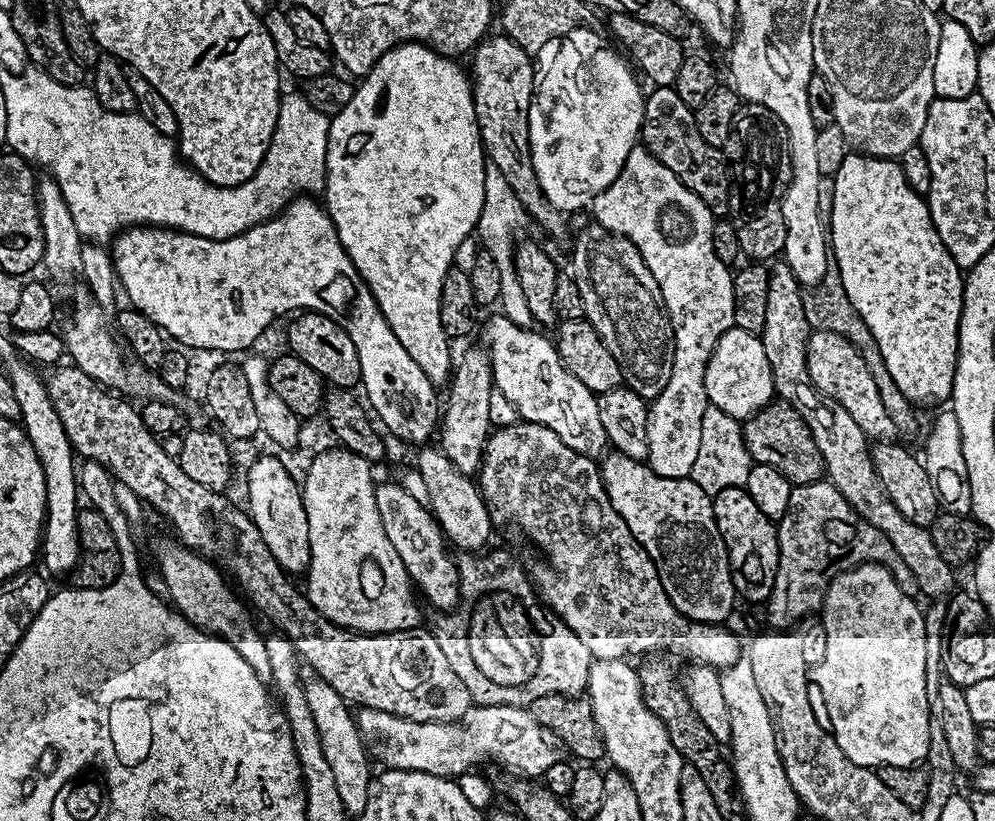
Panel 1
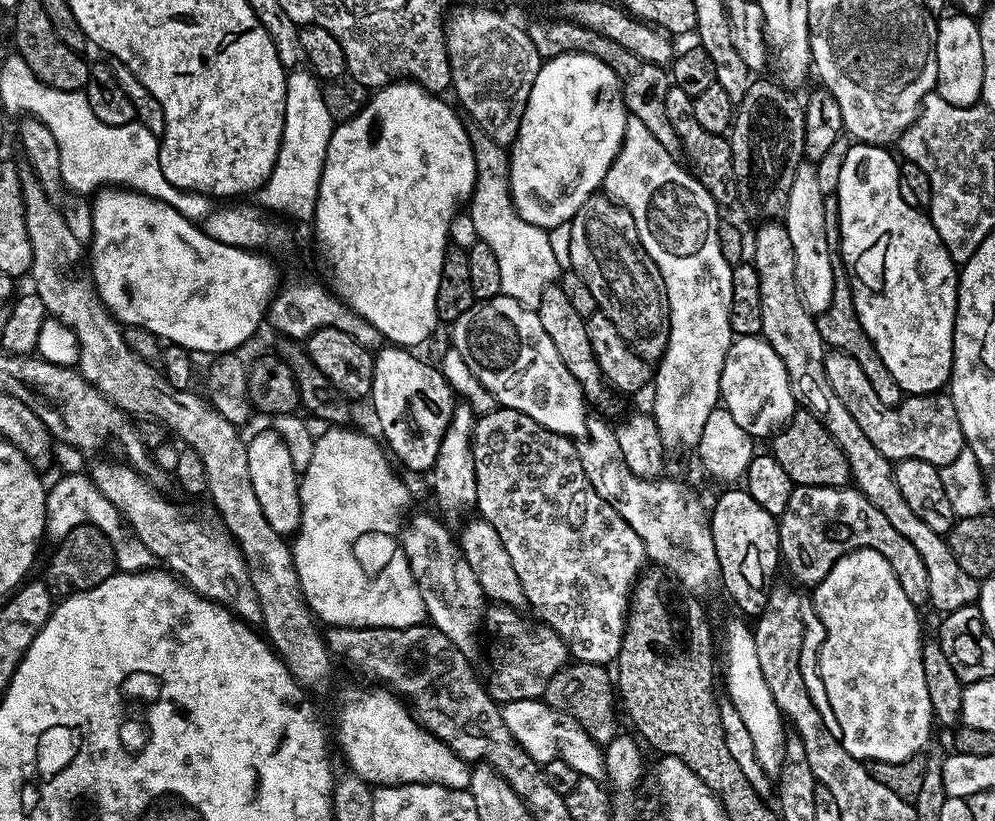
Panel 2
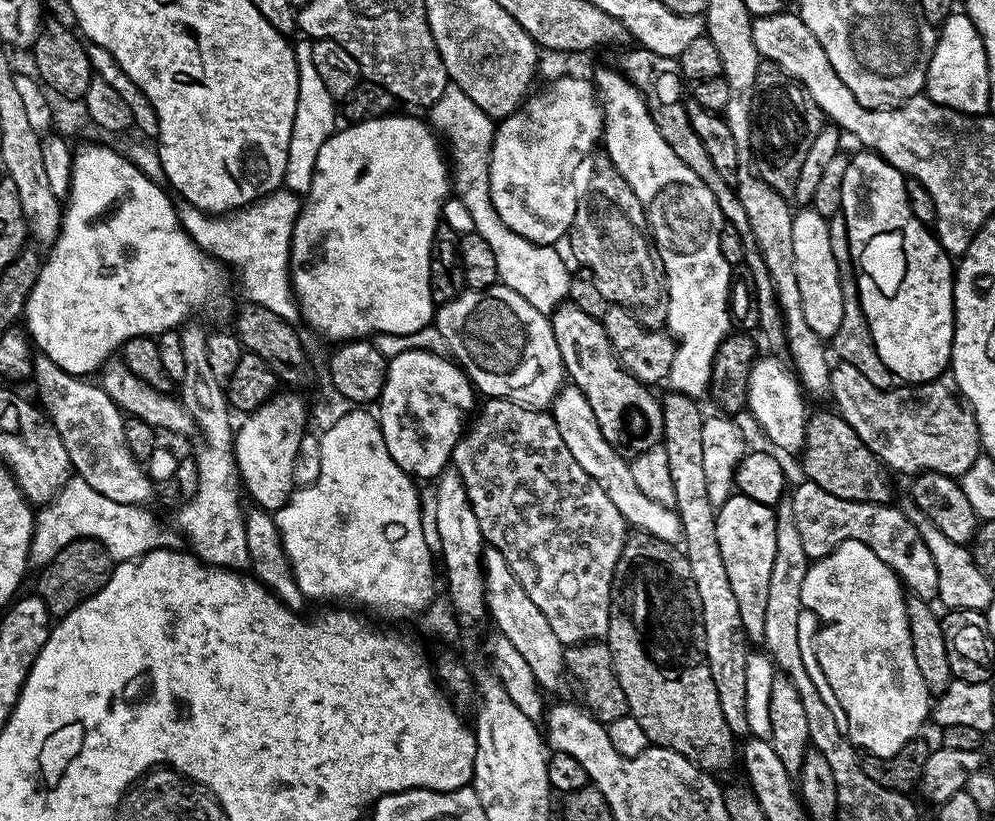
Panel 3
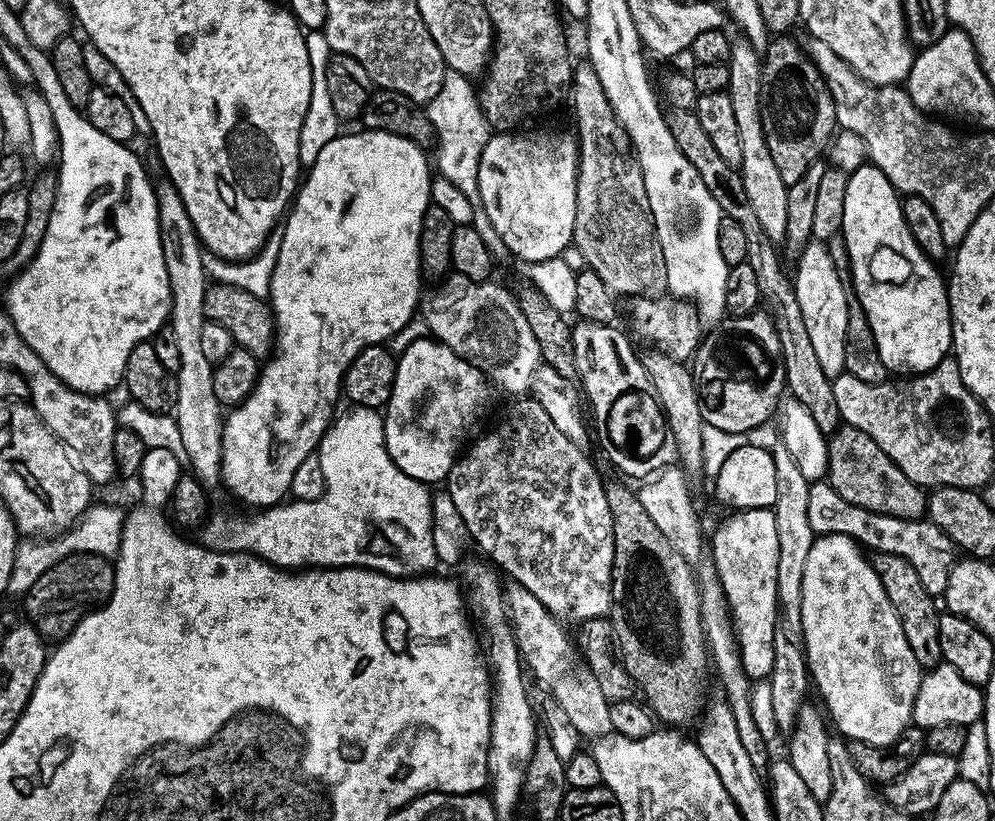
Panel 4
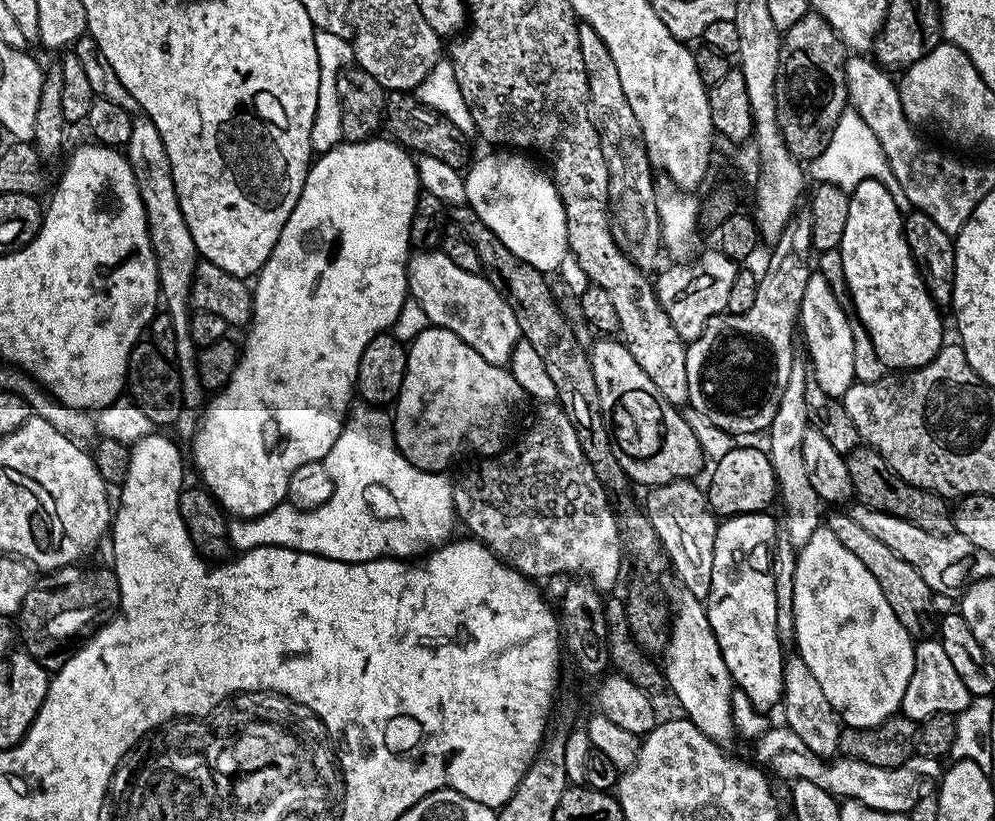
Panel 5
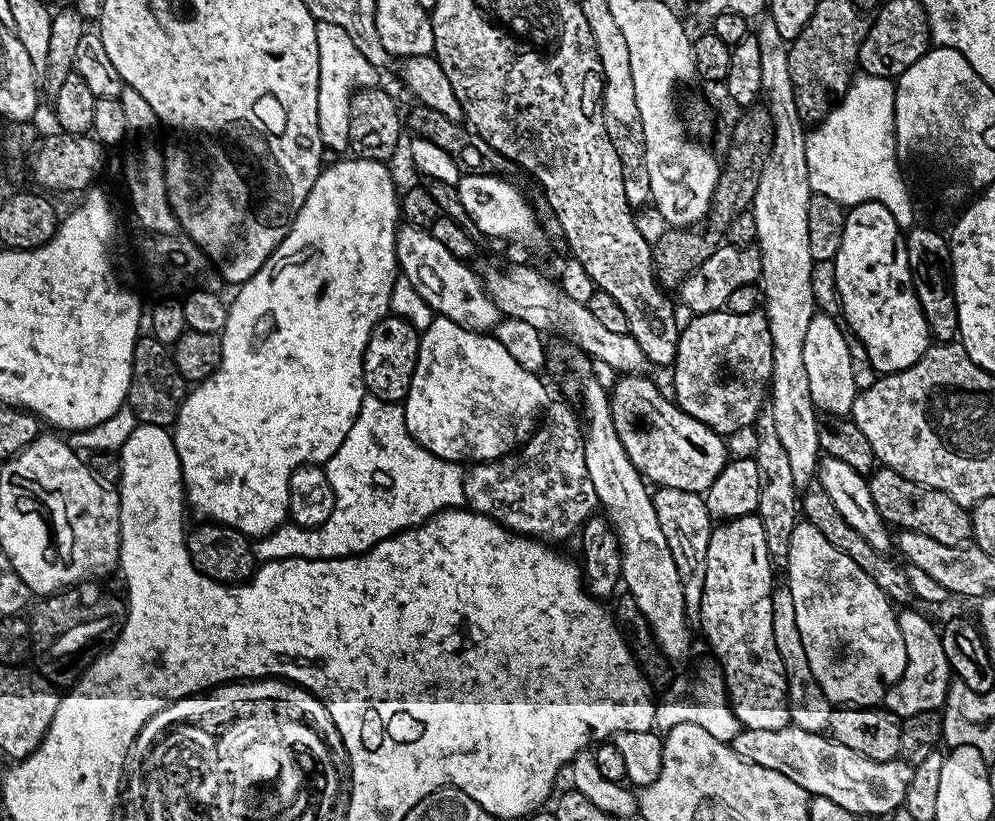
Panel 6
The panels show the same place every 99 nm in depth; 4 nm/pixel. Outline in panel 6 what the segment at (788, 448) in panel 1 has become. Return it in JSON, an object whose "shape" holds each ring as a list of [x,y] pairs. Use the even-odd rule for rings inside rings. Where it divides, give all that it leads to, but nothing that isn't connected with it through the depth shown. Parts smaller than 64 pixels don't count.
{"shape":[[[877,467],[867,477],[870,497],[878,508],[878,514],[888,526],[901,524],[904,530],[930,534],[934,542],[942,542],[946,546],[964,546],[973,539],[972,517],[969,509],[963,504],[954,502],[950,494],[933,488],[920,488],[914,482],[902,478],[892,468]],[[916,492],[918,493],[916,496]]]}

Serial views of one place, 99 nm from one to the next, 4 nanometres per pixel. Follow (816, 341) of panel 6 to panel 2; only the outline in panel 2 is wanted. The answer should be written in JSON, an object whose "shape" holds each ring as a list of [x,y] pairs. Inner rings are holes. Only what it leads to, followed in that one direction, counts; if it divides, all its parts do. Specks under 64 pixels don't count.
{"shape":[[[802,162],[794,174],[794,186],[790,186],[782,217],[784,229],[790,234],[790,246],[794,246],[794,278],[798,294],[802,298],[802,306],[813,314],[824,312],[826,306],[830,306],[830,298],[834,298],[834,254],[830,246],[826,246],[826,222],[829,216],[824,209],[825,195],[818,190],[815,163]]]}

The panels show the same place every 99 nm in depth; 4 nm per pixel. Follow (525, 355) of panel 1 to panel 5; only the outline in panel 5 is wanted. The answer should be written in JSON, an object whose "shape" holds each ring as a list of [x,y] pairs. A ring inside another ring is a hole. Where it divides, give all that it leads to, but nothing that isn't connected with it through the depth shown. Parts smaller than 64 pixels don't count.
{"shape":[[[418,250],[408,259],[408,290],[411,299],[416,300],[426,312],[431,325],[458,334],[458,338],[462,338],[466,346],[478,350],[478,354],[482,354],[486,362],[504,366],[511,361],[514,346],[522,338],[518,318],[514,318],[514,310],[510,310],[506,298],[502,298],[502,294],[494,290],[494,286],[490,286],[490,282],[480,272],[461,270],[459,266],[454,266],[454,262],[450,262],[450,258],[446,258],[444,252],[439,250]]]}

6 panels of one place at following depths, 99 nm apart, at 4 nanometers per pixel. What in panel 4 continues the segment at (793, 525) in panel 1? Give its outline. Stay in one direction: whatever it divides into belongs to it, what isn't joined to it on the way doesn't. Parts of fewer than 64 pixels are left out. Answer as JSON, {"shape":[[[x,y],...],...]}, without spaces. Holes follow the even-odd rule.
{"shape":[[[827,482],[809,483],[808,489],[810,490],[808,517],[813,533],[822,536],[842,534],[872,552],[898,554],[898,558],[906,558],[906,562],[910,562],[910,566],[918,570],[918,578],[922,578],[922,586],[926,586],[930,595],[934,597],[944,594],[950,570],[958,559],[958,547],[941,528],[934,526],[931,520],[927,518],[903,520],[871,512],[862,506],[854,506],[846,502],[846,498],[838,495]]]}

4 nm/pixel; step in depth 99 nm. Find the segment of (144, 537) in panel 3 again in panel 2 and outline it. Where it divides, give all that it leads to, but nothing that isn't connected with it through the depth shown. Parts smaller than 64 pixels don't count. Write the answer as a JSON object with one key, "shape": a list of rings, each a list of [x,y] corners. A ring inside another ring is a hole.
{"shape":[[[68,474],[62,477],[53,487],[49,487],[47,498],[47,522],[45,533],[54,542],[64,540],[76,526],[96,525],[110,538],[115,548],[116,566],[119,571],[138,572],[151,569],[156,562],[150,550],[146,550],[142,542],[129,538],[128,530],[117,507],[100,491],[87,474]]]}

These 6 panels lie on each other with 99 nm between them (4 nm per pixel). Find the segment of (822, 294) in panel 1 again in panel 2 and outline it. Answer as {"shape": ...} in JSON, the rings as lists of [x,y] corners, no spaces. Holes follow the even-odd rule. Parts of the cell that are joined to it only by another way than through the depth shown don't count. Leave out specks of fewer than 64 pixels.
{"shape":[[[839,258],[833,259],[832,269],[834,270],[834,298],[830,298],[830,306],[826,306],[826,310],[815,317],[818,334],[822,334],[825,345],[829,349],[850,354],[850,358],[854,358],[854,362],[862,366],[862,374],[866,374],[866,382],[870,382],[874,394],[878,394],[879,400],[885,406],[894,408],[902,399],[900,387],[898,382],[894,382],[894,378],[890,378],[890,370],[886,370],[878,350],[874,350],[874,342],[870,342],[866,330],[862,330],[862,322],[858,318],[858,310],[854,306],[852,297],[852,283],[844,261]]]}

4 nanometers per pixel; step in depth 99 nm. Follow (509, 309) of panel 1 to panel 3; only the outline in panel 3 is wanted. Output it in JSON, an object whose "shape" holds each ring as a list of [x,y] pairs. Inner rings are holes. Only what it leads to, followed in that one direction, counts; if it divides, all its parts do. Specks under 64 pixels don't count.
{"shape":[[[448,83],[438,102],[432,104],[430,119],[433,129],[450,144],[448,154],[452,173],[450,180],[455,197],[466,206],[474,221],[475,232],[482,235],[497,259],[499,281],[520,294],[526,302],[544,315],[563,303],[569,292],[572,273],[566,270],[553,245],[536,244],[514,234],[498,216],[490,198],[489,158],[496,137],[495,121],[474,105],[458,85]]]}

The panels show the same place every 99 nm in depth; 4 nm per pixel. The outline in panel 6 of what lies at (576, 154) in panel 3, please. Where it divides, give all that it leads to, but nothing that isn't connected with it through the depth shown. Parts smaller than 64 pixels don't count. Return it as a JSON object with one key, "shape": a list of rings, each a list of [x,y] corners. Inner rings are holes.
{"shape":[[[461,175],[456,185],[458,198],[465,208],[466,214],[474,218],[476,232],[485,232],[488,236],[497,236],[504,240],[521,240],[524,244],[536,244],[545,239],[544,229],[540,225],[537,213],[532,213],[524,196],[511,184],[510,179],[503,175],[497,176],[466,176]]]}

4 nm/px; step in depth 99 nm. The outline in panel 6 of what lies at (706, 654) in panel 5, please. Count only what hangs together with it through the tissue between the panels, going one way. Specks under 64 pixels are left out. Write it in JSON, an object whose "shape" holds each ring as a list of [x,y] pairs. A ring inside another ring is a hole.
{"shape":[[[572,342],[558,345],[546,356],[547,371],[560,376],[565,390],[577,396],[584,407],[582,435],[586,474],[590,474],[590,482],[594,482],[594,494],[603,515],[620,540],[623,587],[628,587],[625,588],[627,595],[632,596],[638,610],[642,610],[660,649],[669,660],[679,662],[692,652],[692,632],[688,629],[690,621],[686,614],[682,578],[678,578],[678,566],[674,554],[670,554],[670,542],[666,542],[666,534],[662,534],[652,501],[653,493],[634,462],[630,462],[622,438],[618,438],[618,430],[614,430],[609,389],[600,386],[598,378],[592,376],[591,364],[590,357]]]}

